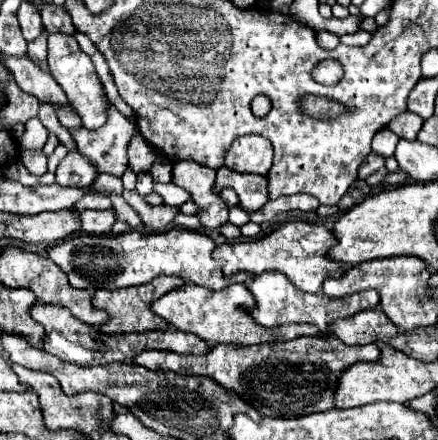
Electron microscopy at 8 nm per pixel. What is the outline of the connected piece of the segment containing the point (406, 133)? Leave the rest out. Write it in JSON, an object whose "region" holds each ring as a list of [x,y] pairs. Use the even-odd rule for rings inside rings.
{"region":[[[404,111],[402,115],[398,115],[396,119],[392,119],[392,121],[388,123],[388,129],[390,129],[390,131],[394,131],[398,137],[410,139],[410,141],[416,139],[420,127],[422,127],[422,117],[414,115],[412,111]]]}

